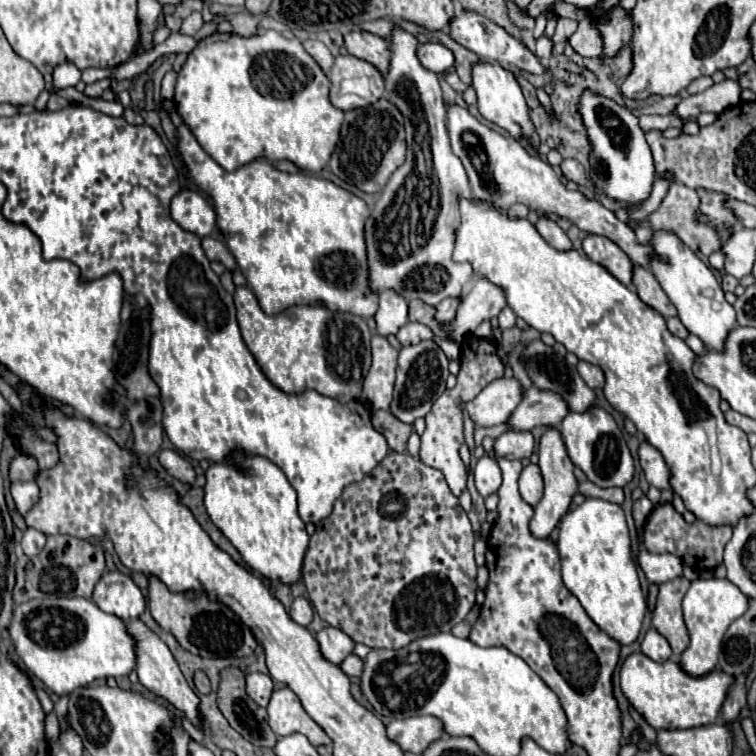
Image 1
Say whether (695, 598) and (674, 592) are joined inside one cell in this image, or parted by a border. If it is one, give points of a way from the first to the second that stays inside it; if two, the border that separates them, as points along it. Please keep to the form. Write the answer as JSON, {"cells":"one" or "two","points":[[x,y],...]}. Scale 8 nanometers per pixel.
{"cells":"two","points":[[678,659],[681,658],[682,653],[690,645],[688,628],[683,618],[682,601],[686,591],[690,588],[691,582]]}

